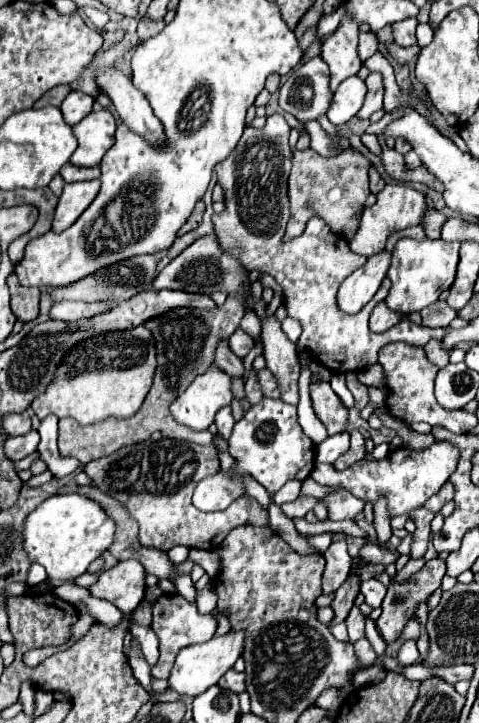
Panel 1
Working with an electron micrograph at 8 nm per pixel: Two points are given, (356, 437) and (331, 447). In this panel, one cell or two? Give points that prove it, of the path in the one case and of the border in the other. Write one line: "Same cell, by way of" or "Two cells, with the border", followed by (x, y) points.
Two cells, with the border (334, 464), (335, 461), (337, 461), (337, 459), (341, 457), (341, 455), (347, 453), (347, 451), (349, 451), (350, 449), (349, 433)

